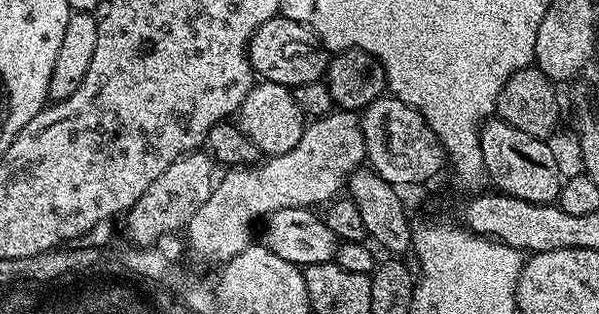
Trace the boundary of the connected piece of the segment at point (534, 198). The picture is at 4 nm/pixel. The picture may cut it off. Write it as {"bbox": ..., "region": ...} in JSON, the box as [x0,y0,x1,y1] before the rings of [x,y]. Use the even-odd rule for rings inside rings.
{"bbox":[481,119,563,205],"region":[[[490,119],[481,127],[481,150],[485,164],[484,176],[493,180],[492,188],[527,203],[547,205],[556,202],[563,172],[557,166],[557,157],[548,140],[527,135],[519,127],[500,119]]]}

